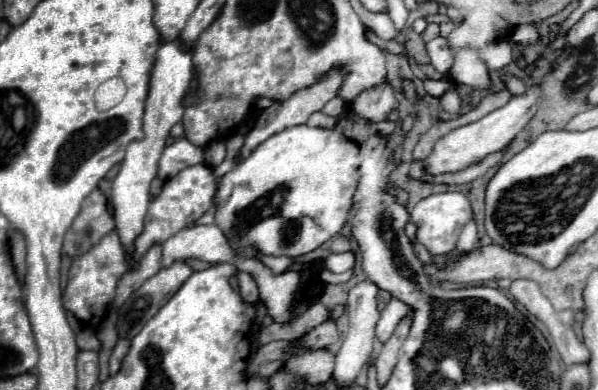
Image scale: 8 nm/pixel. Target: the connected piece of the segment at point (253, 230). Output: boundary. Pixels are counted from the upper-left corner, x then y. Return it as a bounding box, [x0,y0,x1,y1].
[215,124,359,258]

